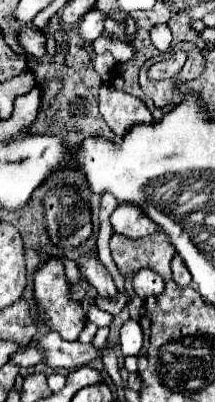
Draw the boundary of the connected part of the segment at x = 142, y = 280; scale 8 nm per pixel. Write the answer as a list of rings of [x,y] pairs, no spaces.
[[[152,270],[136,272],[134,278],[132,278],[132,286],[134,286],[134,292],[140,298],[148,298],[148,296],[156,296],[156,294],[164,292],[164,280],[162,280],[162,276],[156,274],[156,272],[152,272]]]

